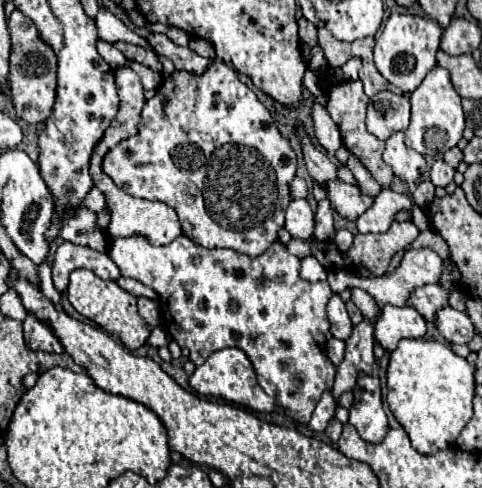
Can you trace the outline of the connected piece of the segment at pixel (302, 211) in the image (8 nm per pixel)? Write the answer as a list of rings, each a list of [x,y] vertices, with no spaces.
[[[292,199],[286,209],[288,233],[298,239],[310,239],[314,235],[314,211],[306,199]]]

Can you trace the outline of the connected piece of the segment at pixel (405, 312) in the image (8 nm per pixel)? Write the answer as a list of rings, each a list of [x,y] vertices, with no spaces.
[[[386,305],[376,323],[376,339],[386,351],[394,351],[400,339],[420,339],[426,335],[426,321],[414,307]]]

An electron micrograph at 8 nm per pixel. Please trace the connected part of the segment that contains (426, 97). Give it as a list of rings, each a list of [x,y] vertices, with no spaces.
[[[434,67],[420,87],[412,91],[410,95],[412,103],[412,119],[410,127],[406,129],[406,145],[422,155],[442,155],[448,149],[456,147],[456,143],[462,139],[464,131],[464,111],[460,103],[460,95],[454,91],[450,81],[450,71],[444,67]]]

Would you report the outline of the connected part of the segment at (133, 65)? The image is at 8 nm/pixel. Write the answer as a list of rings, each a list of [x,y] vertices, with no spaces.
[[[128,61],[126,67],[130,67],[132,71],[136,71],[136,73],[140,75],[140,81],[142,81],[144,89],[154,89],[154,87],[158,87],[160,81],[162,81],[162,75],[160,75],[160,73],[154,73],[150,67],[146,67],[146,65],[142,65],[142,63]]]

